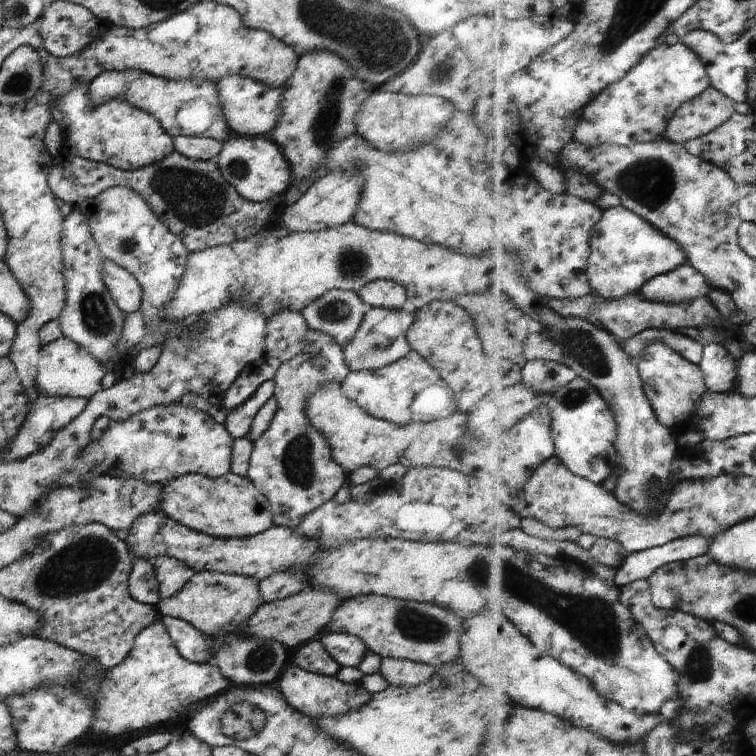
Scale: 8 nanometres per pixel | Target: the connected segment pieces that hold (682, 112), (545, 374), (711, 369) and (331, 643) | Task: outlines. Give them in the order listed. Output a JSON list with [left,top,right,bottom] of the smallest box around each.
[[666,86,737,145],[523,359,578,395],[700,343,740,394],[315,632,368,668]]

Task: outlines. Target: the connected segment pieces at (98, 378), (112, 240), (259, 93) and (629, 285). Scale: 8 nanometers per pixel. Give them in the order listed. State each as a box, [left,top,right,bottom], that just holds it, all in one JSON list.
[[33,336,127,400],[78,188,189,328],[216,75,282,137],[587,204,689,300]]

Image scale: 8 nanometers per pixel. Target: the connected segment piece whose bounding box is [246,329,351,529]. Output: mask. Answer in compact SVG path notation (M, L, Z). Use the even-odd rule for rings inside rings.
M310 329L302 354L281 361L273 381L278 408L270 428L253 442L246 477L268 498L274 525L295 528L312 510L334 500L338 491L348 486L347 474L331 455L326 438L310 424L304 402L326 382L340 385L351 370L346 366L342 349L332 336Z

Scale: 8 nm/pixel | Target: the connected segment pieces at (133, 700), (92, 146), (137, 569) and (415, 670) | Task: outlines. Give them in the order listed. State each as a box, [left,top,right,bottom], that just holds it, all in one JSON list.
[[88,618,230,736],[56,84,174,171],[128,556,160,606],[380,657,435,686]]

